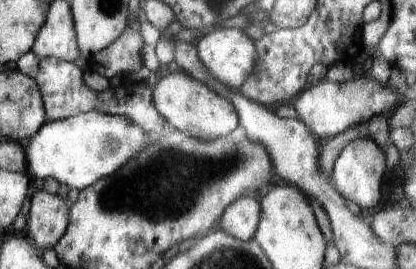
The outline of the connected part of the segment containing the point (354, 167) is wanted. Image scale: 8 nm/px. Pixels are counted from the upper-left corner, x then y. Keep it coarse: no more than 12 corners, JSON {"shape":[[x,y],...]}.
{"shape":[[357,138],[335,159],[332,184],[345,199],[376,211],[386,155]]}

